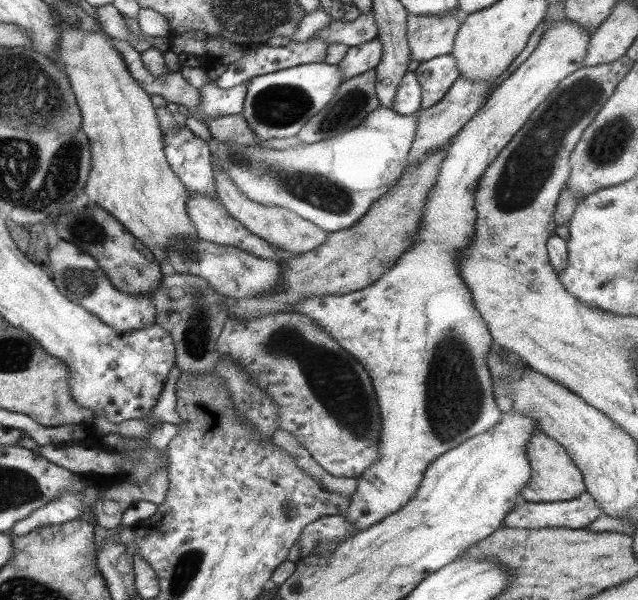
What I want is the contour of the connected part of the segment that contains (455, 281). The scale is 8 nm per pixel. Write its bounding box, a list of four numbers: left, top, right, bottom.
[288,19,591,537]

